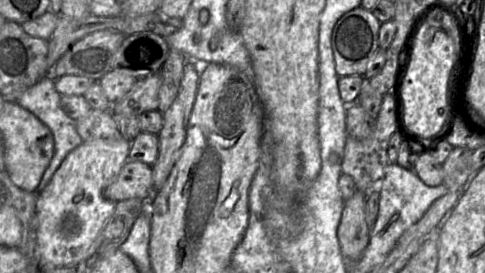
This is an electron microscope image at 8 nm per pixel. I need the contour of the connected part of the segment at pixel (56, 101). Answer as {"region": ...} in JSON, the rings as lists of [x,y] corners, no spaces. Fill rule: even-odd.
{"region":[[[49,75],[43,76],[36,84],[28,88],[16,101],[21,107],[34,114],[43,122],[51,130],[54,137],[54,154],[39,183],[40,191],[49,183],[68,153],[83,142],[76,131],[76,121],[65,114],[61,108],[60,101],[61,95],[55,88],[54,79]]]}

